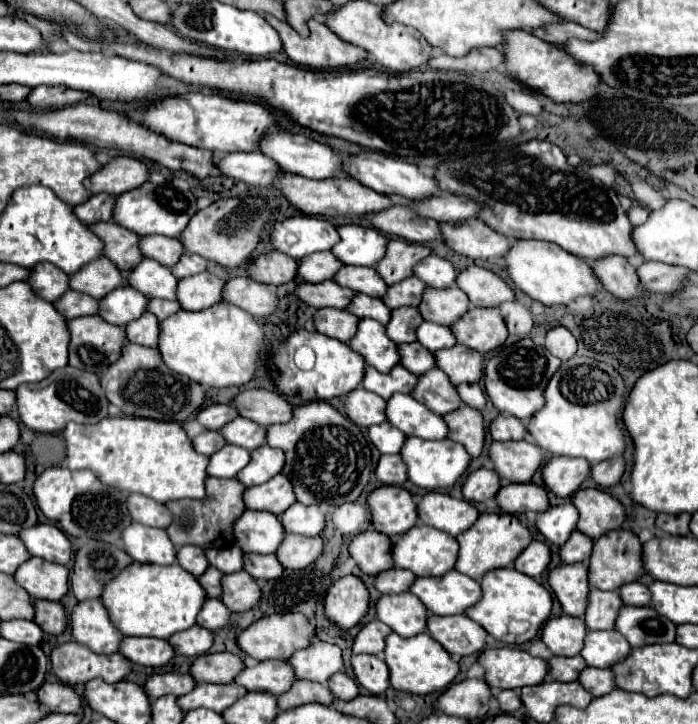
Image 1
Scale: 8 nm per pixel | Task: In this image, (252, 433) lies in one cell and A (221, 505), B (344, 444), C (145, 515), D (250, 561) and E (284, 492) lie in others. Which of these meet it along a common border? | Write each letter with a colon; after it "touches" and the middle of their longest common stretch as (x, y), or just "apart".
A: apart
B: touches (265, 434)
C: apart
D: apart
E: apart

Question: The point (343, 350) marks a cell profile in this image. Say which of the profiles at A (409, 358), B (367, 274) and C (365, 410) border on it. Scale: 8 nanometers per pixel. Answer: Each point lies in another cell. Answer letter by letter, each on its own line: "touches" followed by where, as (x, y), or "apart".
A: apart
B: apart
C: touches (352, 389)

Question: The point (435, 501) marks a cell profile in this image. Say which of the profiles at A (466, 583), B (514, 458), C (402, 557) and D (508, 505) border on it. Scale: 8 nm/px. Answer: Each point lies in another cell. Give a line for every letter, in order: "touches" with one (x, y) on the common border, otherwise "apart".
A: apart
B: apart
C: touches (437, 528)
D: apart

